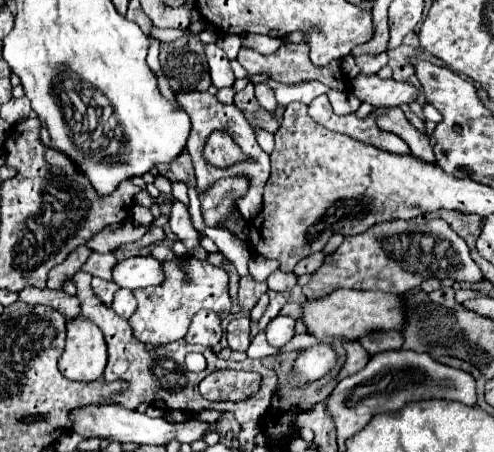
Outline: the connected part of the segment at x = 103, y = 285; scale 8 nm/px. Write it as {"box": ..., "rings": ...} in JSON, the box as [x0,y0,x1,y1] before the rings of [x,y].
{"box":[92,278,120,306],"rings":[[[92,278],[92,288],[94,292],[100,296],[100,300],[110,306],[112,300],[114,300],[114,294],[120,290],[120,286],[116,282],[110,282],[110,280],[102,280],[102,278]]]}

